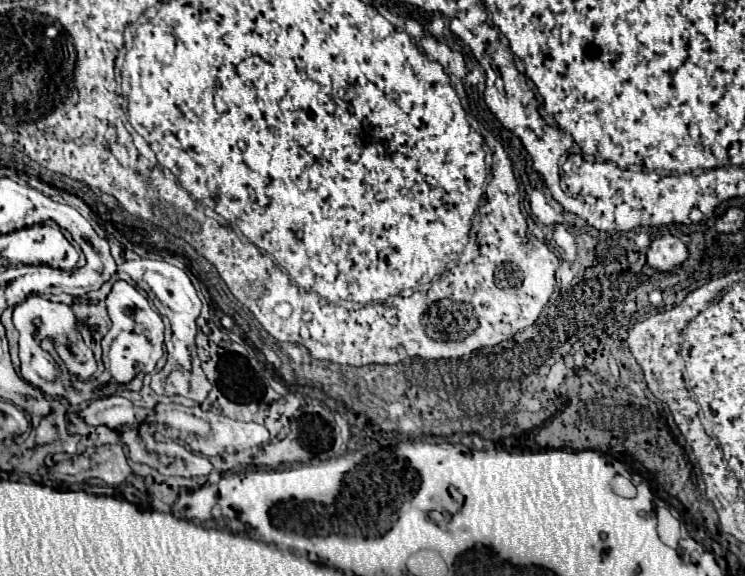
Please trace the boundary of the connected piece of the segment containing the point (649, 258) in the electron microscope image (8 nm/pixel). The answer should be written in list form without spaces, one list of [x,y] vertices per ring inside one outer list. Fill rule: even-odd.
[[[676,236],[656,238],[646,254],[646,262],[656,272],[672,272],[688,258],[686,244]]]

